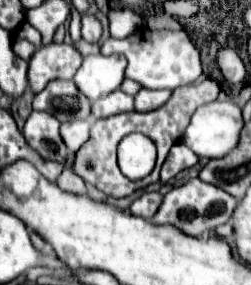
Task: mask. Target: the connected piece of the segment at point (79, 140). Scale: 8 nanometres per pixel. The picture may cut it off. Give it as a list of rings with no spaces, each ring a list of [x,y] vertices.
[[[72,120],[72,122],[64,122],[60,126],[60,136],[64,138],[68,150],[70,150],[70,158],[78,152],[78,148],[88,140],[90,136],[90,122],[88,120]]]

